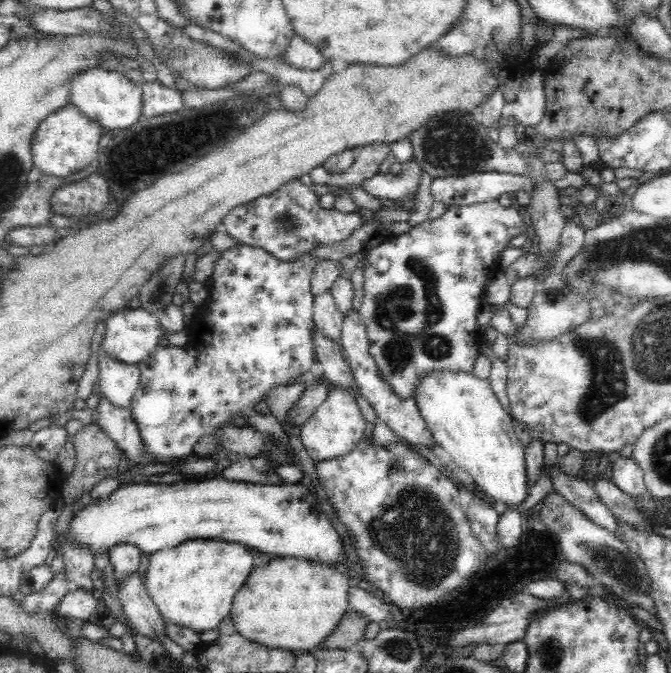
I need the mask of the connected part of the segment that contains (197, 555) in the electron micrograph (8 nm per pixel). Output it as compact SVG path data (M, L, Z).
M197 538L181 542L172 548L166 547L150 555L148 569L142 580L147 594L164 619L168 619L173 625L188 627L200 634L218 628L222 620L229 616L234 596L246 583L253 568L253 556L245 545Z

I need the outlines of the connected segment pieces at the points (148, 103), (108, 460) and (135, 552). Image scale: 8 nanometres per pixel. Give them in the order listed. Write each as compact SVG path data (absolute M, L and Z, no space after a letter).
M145 82L141 86L142 92L142 116L152 118L170 114L183 108L181 92L170 90L160 82Z
M96 423L83 425L80 428L74 435L74 446L76 454L75 466L70 477L63 482L60 494L67 499L67 502L79 505L88 497L94 486L100 484L102 480L117 478L120 472L118 466L122 461L122 453L116 447L116 443L110 440L110 437Z
M118 543L110 550L110 565L114 570L114 579L118 591L122 590L124 582L139 573L141 551L132 543Z

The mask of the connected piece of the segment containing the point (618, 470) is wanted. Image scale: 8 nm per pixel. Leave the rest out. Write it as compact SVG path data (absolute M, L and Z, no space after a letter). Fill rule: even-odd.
M621 457L612 464L611 481L624 494L630 495L635 500L647 492L643 470L632 457Z

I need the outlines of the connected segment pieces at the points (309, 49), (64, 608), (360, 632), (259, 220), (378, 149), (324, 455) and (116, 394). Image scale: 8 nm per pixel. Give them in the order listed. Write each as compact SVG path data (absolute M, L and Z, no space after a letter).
M298 35L292 36L286 50L281 55L282 62L296 68L297 70L316 71L325 66L326 58L316 49L308 44Z
M78 589L67 593L57 605L59 617L66 619L80 619L85 622L92 619L96 613L98 600L94 596L94 591L90 589Z
M352 609L348 610L336 626L335 630L316 649L326 650L350 650L363 639L366 626L369 624L362 616Z
M294 179L266 196L258 196L230 210L220 228L236 240L236 244L260 247L278 260L288 262L317 248L331 247L337 242L345 241L362 224L363 220L357 211L344 214L334 207L325 210L318 203L314 190L300 183L299 179Z
M385 143L364 145L362 152L355 156L352 166L343 173L330 175L322 166L314 167L306 172L311 178L312 184L330 184L339 189L351 185L363 189L363 182L369 178L377 177L378 166L391 154L390 146Z
M333 387L329 389L326 400L301 426L300 438L310 458L317 463L341 457L356 448L365 426L366 422L356 399L350 393L346 393L346 390Z
M100 356L98 366L101 394L112 405L129 409L140 382L138 367L111 360L108 356Z

